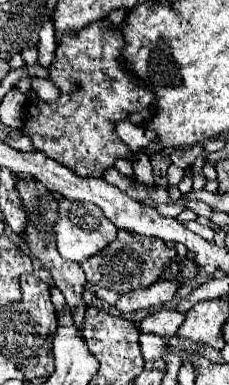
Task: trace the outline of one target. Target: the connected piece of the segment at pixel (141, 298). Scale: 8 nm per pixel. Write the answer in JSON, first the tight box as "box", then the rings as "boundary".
{"box":[115,280,177,312],"boundary":[[[159,280],[159,282],[151,284],[149,288],[123,294],[115,306],[117,306],[117,310],[121,310],[121,312],[151,310],[151,308],[161,308],[161,306],[165,306],[175,294],[177,294],[177,284],[175,284],[175,282]]]}

